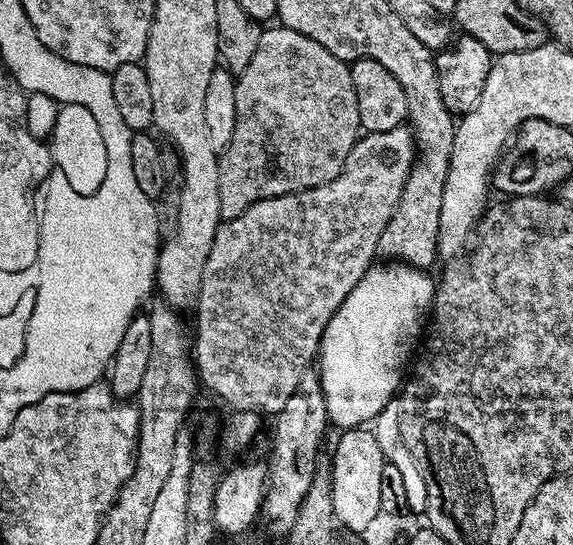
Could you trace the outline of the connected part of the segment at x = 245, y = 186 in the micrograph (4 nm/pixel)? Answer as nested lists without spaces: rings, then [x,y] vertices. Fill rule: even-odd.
[[[272,26],[263,29],[258,50],[250,64],[236,76],[234,134],[218,156],[218,210],[221,221],[238,218],[238,214],[254,206],[254,202],[333,181],[344,169],[350,150],[362,135],[357,90],[354,89],[349,63],[334,57],[326,46],[318,46],[314,38],[298,34],[298,30],[269,27]]]

